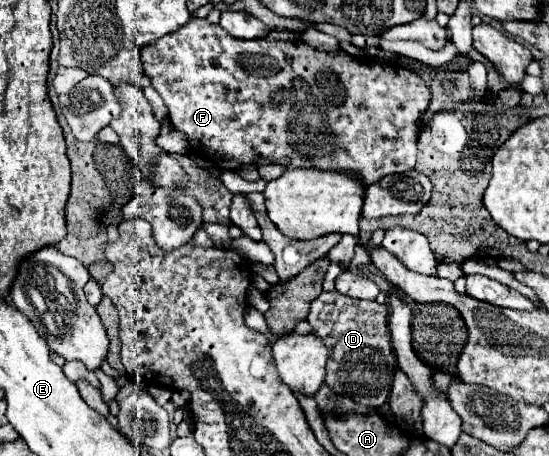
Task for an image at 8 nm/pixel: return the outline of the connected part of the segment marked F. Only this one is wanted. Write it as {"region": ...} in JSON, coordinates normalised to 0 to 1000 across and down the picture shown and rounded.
{"region":[[[350,35],[332,61],[259,105],[262,158],[306,232],[321,285],[342,298],[353,338],[372,338],[393,368],[423,373],[441,360],[517,360],[521,368],[648,373],[663,404],[703,382],[747,377],[758,360],[765,259],[783,228],[772,175],[714,136],[656,132],[634,114],[583,114],[557,92],[434,88],[401,53]]]}

